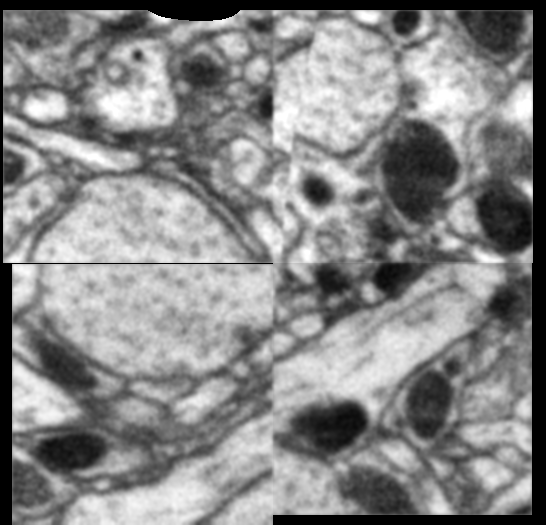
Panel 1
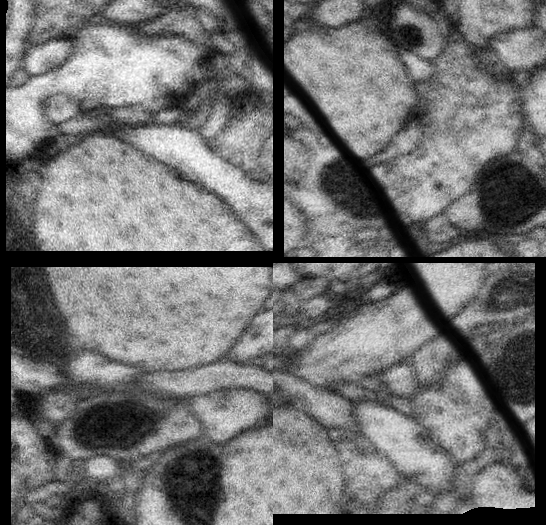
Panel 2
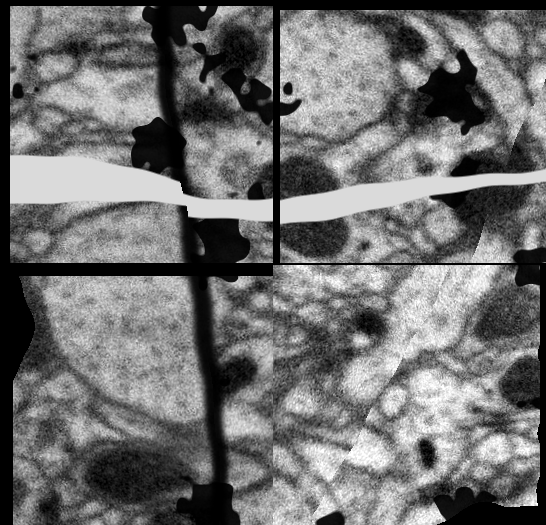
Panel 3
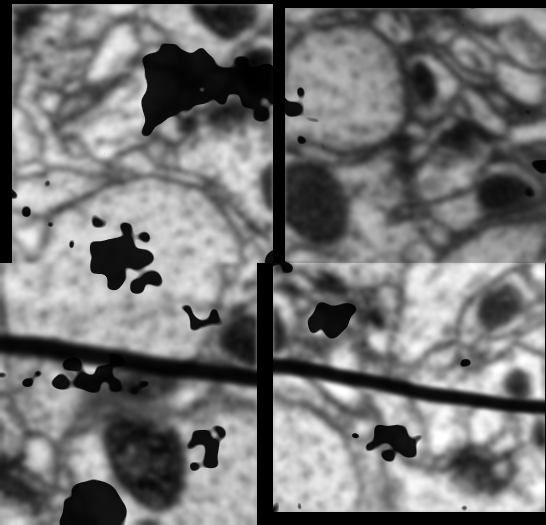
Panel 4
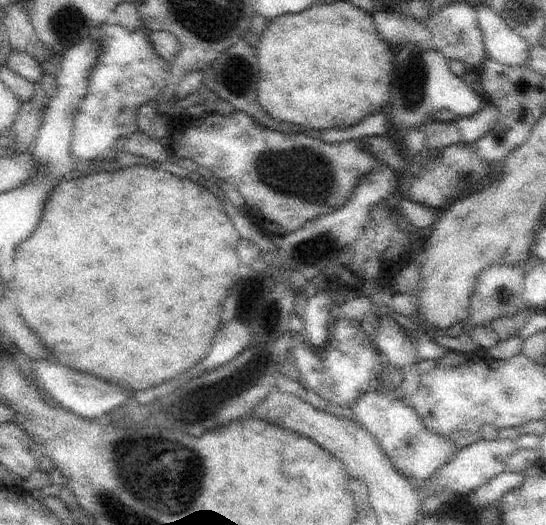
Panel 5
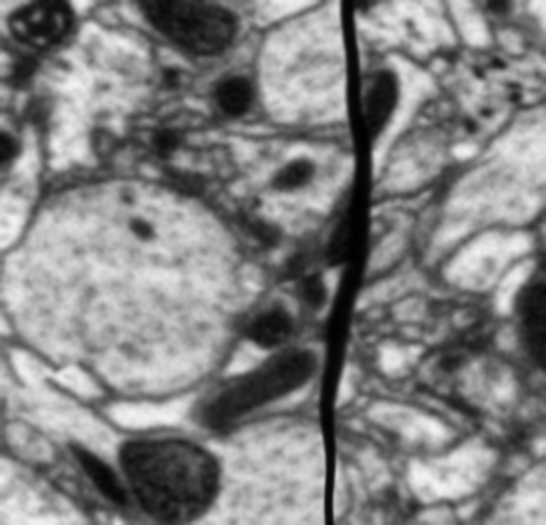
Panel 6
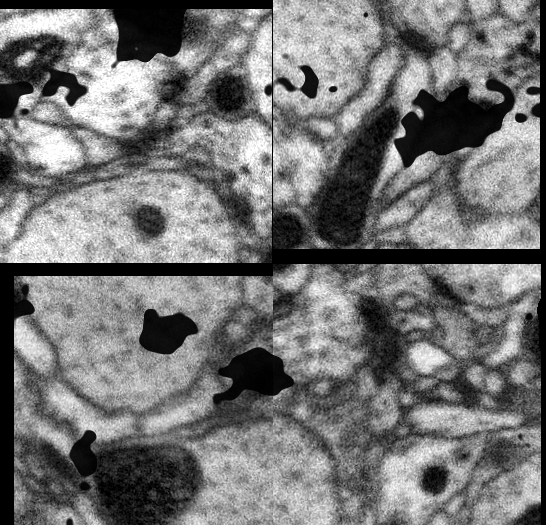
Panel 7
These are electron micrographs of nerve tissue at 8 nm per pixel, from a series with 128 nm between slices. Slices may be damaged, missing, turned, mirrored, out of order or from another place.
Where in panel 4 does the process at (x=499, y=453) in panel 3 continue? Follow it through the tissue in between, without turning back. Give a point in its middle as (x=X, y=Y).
(x=488, y=420)

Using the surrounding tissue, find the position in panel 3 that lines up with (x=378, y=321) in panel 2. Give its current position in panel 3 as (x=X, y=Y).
(x=360, y=367)

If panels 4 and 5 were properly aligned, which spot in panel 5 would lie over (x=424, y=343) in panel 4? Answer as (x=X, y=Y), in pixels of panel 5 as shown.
(x=432, y=339)

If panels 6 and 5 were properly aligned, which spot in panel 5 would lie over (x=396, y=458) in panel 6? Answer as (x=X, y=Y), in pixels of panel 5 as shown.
(x=399, y=463)

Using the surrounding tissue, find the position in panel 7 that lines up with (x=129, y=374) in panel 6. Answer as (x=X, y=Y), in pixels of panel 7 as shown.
(x=119, y=381)

